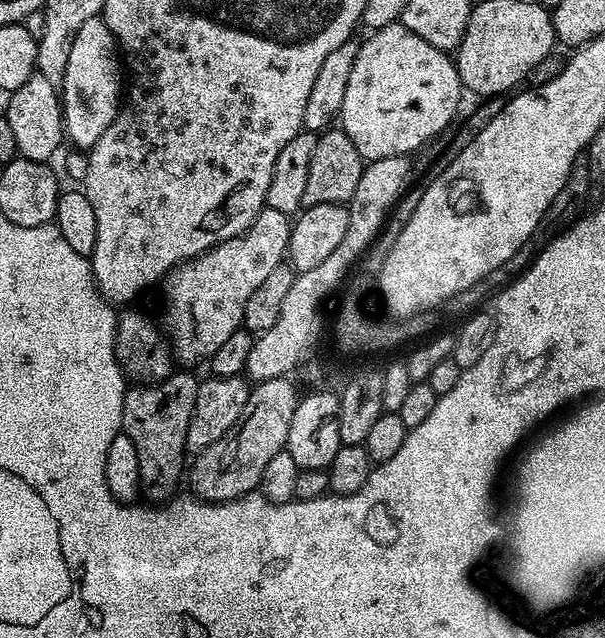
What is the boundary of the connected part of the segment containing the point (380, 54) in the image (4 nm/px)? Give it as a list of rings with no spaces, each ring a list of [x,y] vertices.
[[[402,21],[372,30],[368,35],[371,36],[365,41],[362,40],[357,53],[357,61],[353,61],[353,69],[349,72],[349,86],[345,88],[345,101],[341,101],[338,122],[341,124],[341,130],[349,137],[349,141],[353,141],[353,145],[357,145],[357,153],[361,153],[364,161],[393,157],[394,155],[410,156],[411,151],[425,146],[434,135],[441,134],[454,121],[455,114],[459,111],[459,91],[464,90],[464,85],[459,79],[459,68],[456,60],[448,52],[429,45],[429,41],[421,41],[421,37],[417,37],[417,33],[409,30]]]

